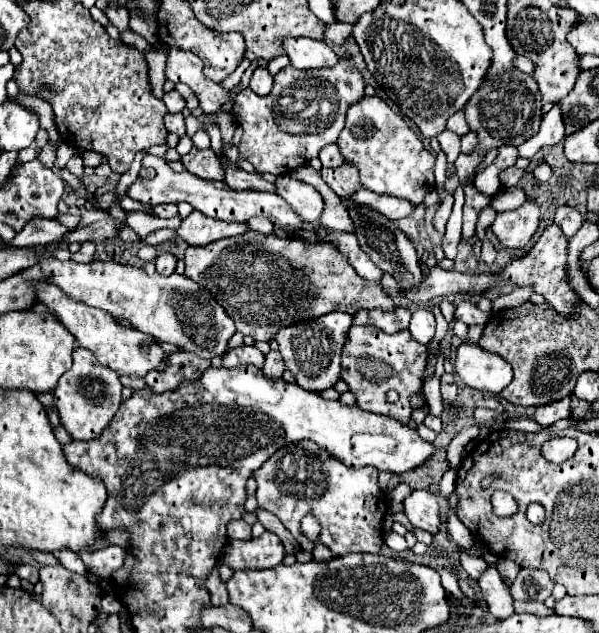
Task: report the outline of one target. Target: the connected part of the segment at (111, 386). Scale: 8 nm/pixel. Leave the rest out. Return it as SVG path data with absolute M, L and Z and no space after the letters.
M82 347L74 349L74 365L70 371L66 371L58 383L58 387L54 389L54 405L60 413L60 421L62 425L70 431L70 435L76 441L88 441L88 439L96 439L104 427L110 423L110 419L114 417L114 413L118 411L118 405L122 401L122 383L118 379L118 375L106 367L102 367L92 351L86 351Z

